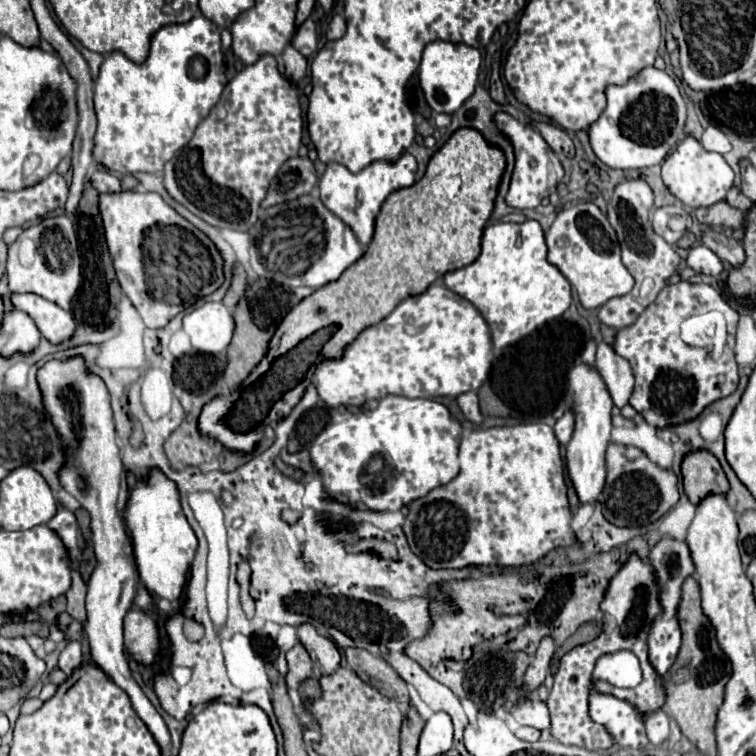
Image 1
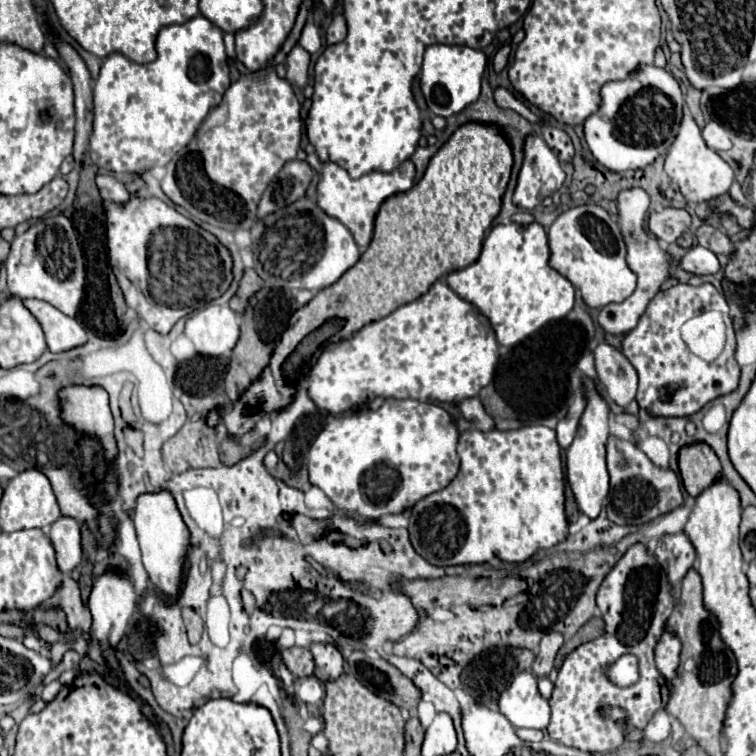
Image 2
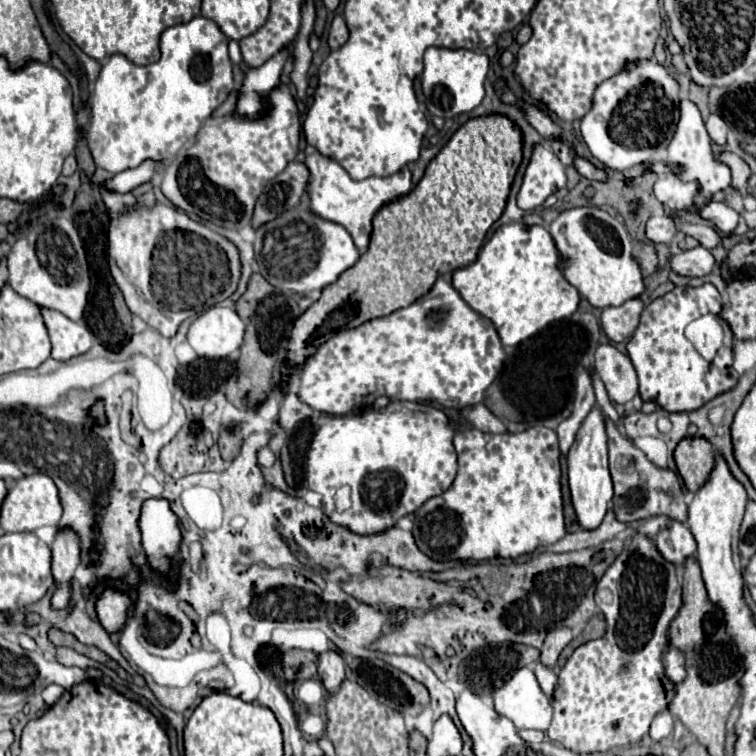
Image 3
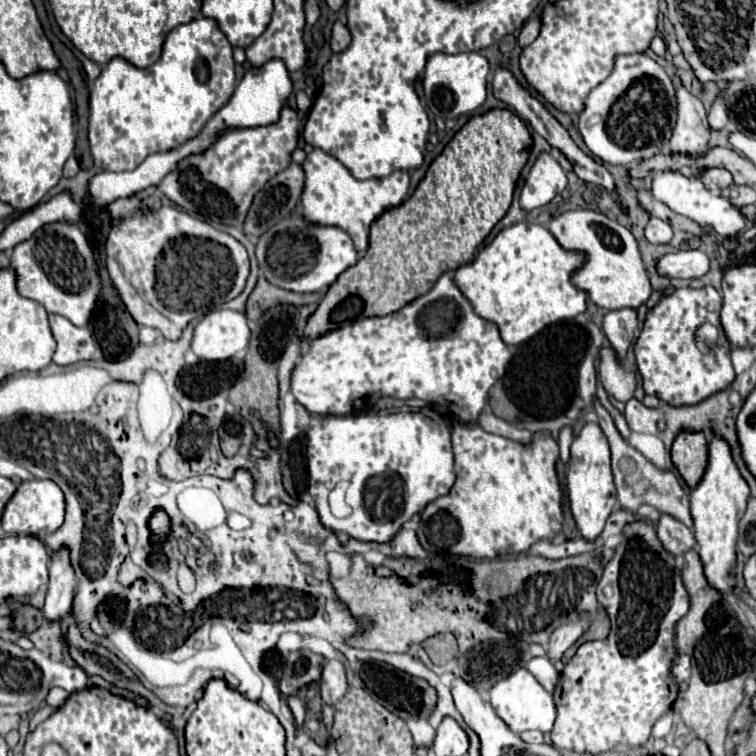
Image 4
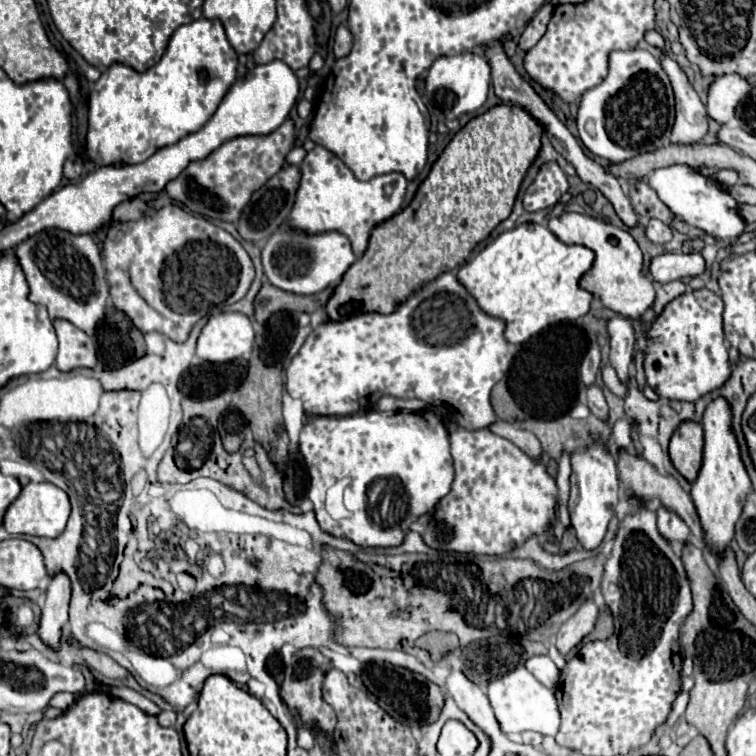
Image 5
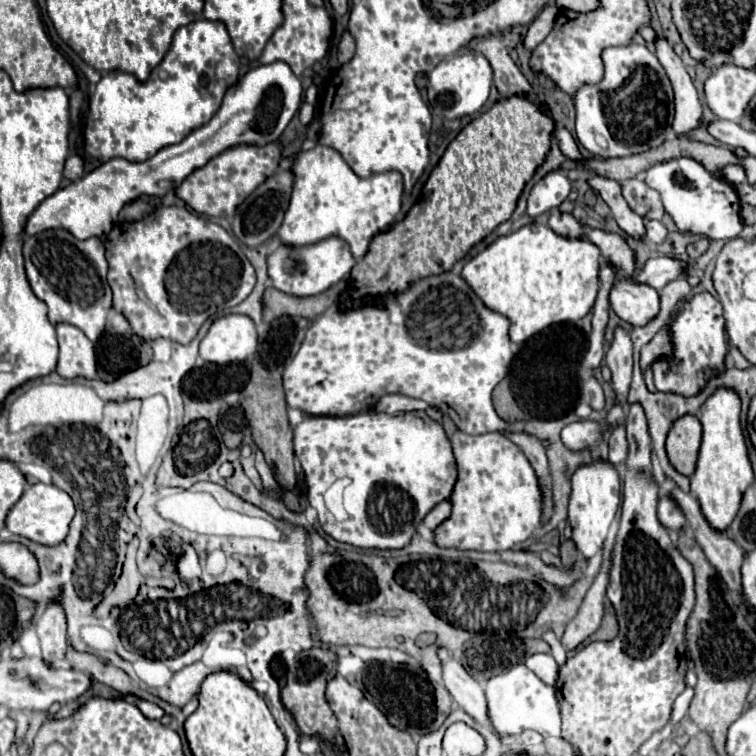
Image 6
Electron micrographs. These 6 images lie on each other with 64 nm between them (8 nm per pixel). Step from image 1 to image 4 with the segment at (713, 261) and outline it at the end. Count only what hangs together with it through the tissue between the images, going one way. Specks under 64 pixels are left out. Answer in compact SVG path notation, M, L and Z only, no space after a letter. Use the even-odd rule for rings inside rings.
M678 250L658 260L658 272L670 278L702 278L710 270L710 258L702 250Z

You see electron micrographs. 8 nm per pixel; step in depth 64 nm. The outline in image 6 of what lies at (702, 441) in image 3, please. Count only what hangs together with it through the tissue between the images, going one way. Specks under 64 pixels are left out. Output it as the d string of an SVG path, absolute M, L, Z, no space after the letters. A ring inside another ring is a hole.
M682 416L674 422L666 440L666 452L670 464L680 474L692 476L692 472L696 470L700 440L702 440L702 424L696 416Z

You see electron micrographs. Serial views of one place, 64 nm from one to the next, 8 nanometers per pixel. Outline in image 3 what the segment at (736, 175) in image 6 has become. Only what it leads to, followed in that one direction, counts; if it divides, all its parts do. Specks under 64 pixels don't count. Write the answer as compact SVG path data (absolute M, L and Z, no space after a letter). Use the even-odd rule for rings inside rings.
M682 100L680 104L680 122L678 122L678 128L676 128L676 134L668 146L668 160L666 164L670 168L678 168L678 178L684 180L684 182L692 182L696 180L700 184L700 196L702 198L708 198L720 190L726 190L730 186L730 168L720 162L712 148L710 148L710 138L706 134L706 128L704 128L704 122L702 122L702 116L700 116L700 110L690 102L690 100Z

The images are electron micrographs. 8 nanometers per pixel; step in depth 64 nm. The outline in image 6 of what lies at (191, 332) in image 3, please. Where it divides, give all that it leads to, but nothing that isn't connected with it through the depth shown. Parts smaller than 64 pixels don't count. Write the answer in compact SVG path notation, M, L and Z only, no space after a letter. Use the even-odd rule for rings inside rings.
M226 314L210 324L200 342L200 358L214 364L240 362L254 354L256 344L254 322L244 314Z

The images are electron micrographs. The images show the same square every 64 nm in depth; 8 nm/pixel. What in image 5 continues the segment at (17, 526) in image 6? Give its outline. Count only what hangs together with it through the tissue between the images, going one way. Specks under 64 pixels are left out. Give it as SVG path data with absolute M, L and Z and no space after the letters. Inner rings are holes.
M30 482L22 486L20 496L8 506L4 514L4 530L8 534L28 534L28 536L48 536L56 538L68 522L70 516L70 500L64 490L54 486L52 482Z

